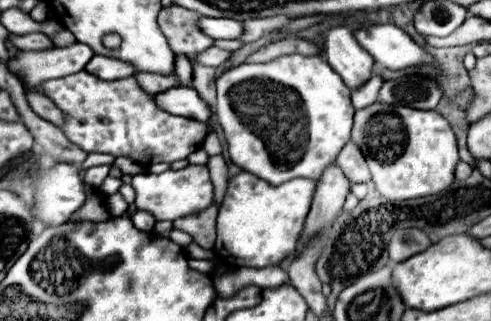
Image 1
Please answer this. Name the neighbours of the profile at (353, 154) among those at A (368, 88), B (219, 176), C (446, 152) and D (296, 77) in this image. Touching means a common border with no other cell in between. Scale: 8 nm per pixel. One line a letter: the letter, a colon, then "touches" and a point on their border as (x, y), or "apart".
A: apart
B: apart
C: touches (364, 159)
D: touches (340, 150)

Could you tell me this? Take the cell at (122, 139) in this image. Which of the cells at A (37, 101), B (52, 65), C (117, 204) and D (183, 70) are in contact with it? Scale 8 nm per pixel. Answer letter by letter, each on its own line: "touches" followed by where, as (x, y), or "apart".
A: touches (56, 106)
B: touches (62, 76)
C: apart
D: apart

